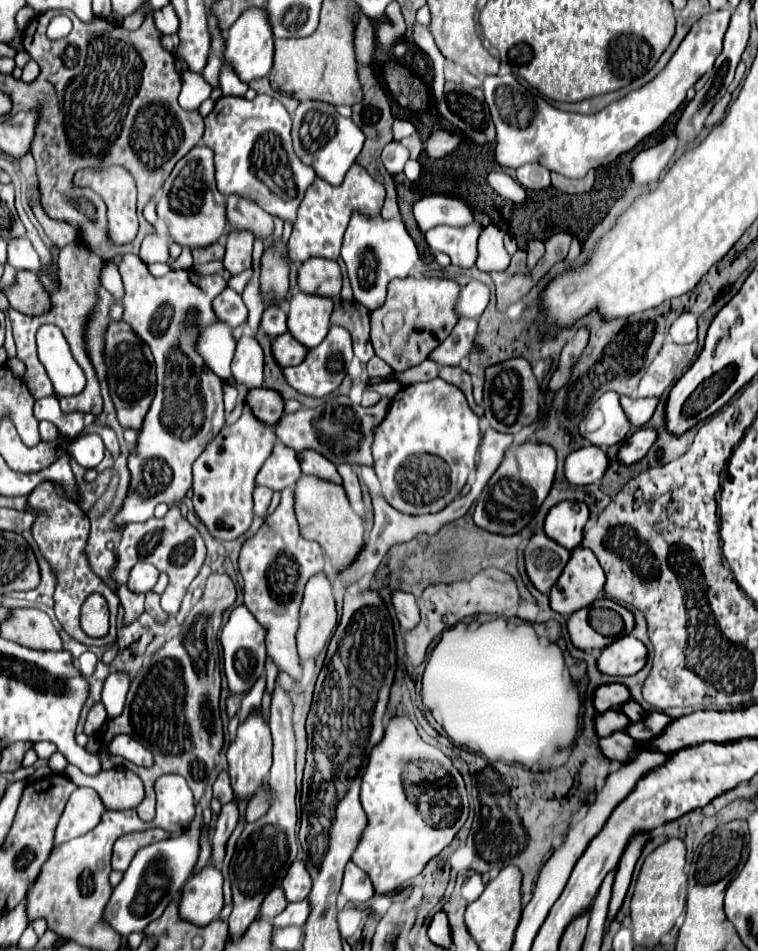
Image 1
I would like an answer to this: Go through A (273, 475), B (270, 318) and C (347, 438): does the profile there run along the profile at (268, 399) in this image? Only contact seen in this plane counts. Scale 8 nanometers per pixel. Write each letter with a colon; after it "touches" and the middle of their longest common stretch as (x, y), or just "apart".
A: apart
B: apart
C: touches (278, 421)

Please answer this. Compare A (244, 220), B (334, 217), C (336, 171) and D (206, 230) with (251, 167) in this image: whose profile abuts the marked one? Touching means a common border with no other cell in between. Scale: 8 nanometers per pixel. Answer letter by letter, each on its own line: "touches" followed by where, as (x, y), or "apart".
A: touches (253, 200)
B: touches (302, 198)
C: touches (294, 149)
D: touches (214, 168)

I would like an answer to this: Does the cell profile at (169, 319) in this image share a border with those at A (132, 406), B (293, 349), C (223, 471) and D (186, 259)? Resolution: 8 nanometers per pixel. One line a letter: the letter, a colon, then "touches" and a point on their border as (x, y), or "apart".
A: touches (155, 368)
B: apart
C: touches (198, 458)
D: touches (181, 268)

